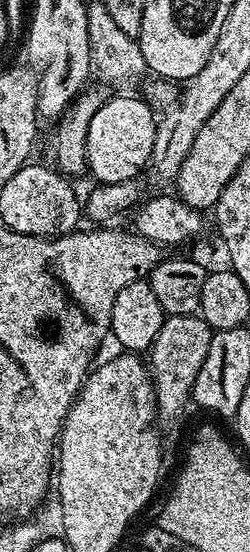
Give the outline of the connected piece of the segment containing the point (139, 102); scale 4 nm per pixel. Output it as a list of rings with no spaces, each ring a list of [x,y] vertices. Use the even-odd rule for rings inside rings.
[[[142,96],[139,97],[115,97],[104,101],[102,107],[93,115],[87,132],[87,168],[90,176],[95,176],[96,182],[104,185],[116,185],[122,181],[135,181],[138,173],[148,168],[153,151],[153,139],[155,138],[155,126],[157,113]]]

